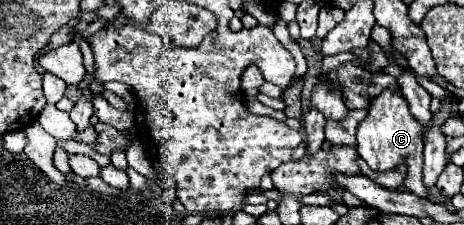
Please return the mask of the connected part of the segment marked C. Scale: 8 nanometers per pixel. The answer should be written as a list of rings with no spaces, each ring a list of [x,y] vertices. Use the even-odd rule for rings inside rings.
[[[384,90],[378,96],[370,100],[368,116],[358,124],[358,154],[366,160],[366,164],[376,172],[386,172],[396,168],[398,164],[408,164],[408,176],[406,176],[406,188],[414,192],[416,196],[426,198],[430,190],[422,184],[422,160],[420,152],[424,148],[422,142],[422,128],[416,124],[416,118],[408,112],[408,102],[404,96],[400,96],[398,90]]]

